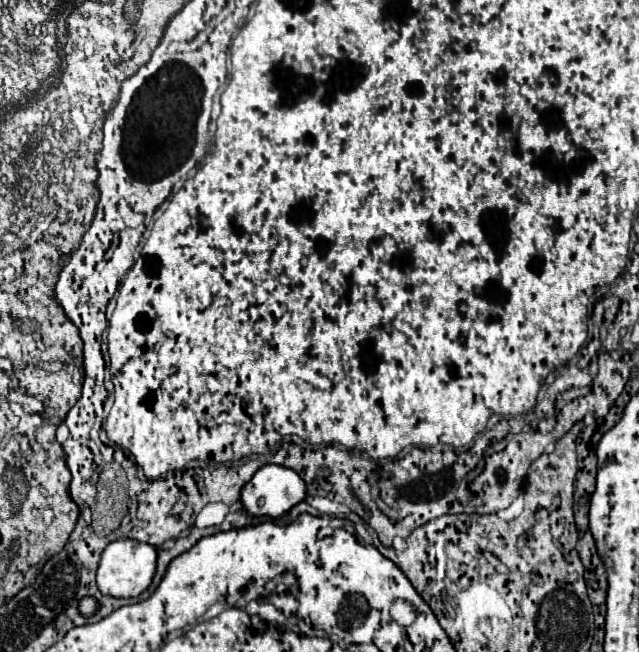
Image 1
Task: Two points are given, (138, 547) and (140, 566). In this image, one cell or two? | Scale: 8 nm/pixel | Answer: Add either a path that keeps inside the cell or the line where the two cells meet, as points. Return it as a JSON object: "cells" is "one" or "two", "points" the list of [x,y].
{"cells":"one","points":[[140,557]]}

